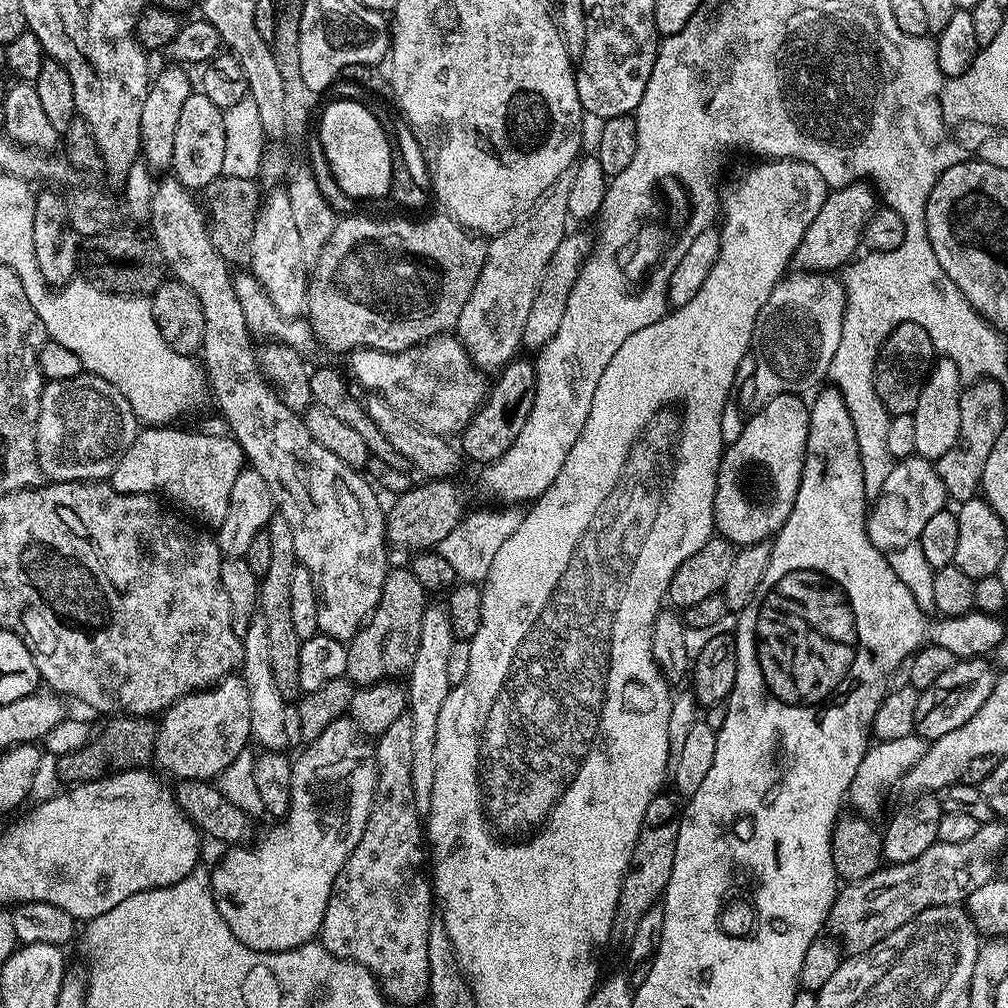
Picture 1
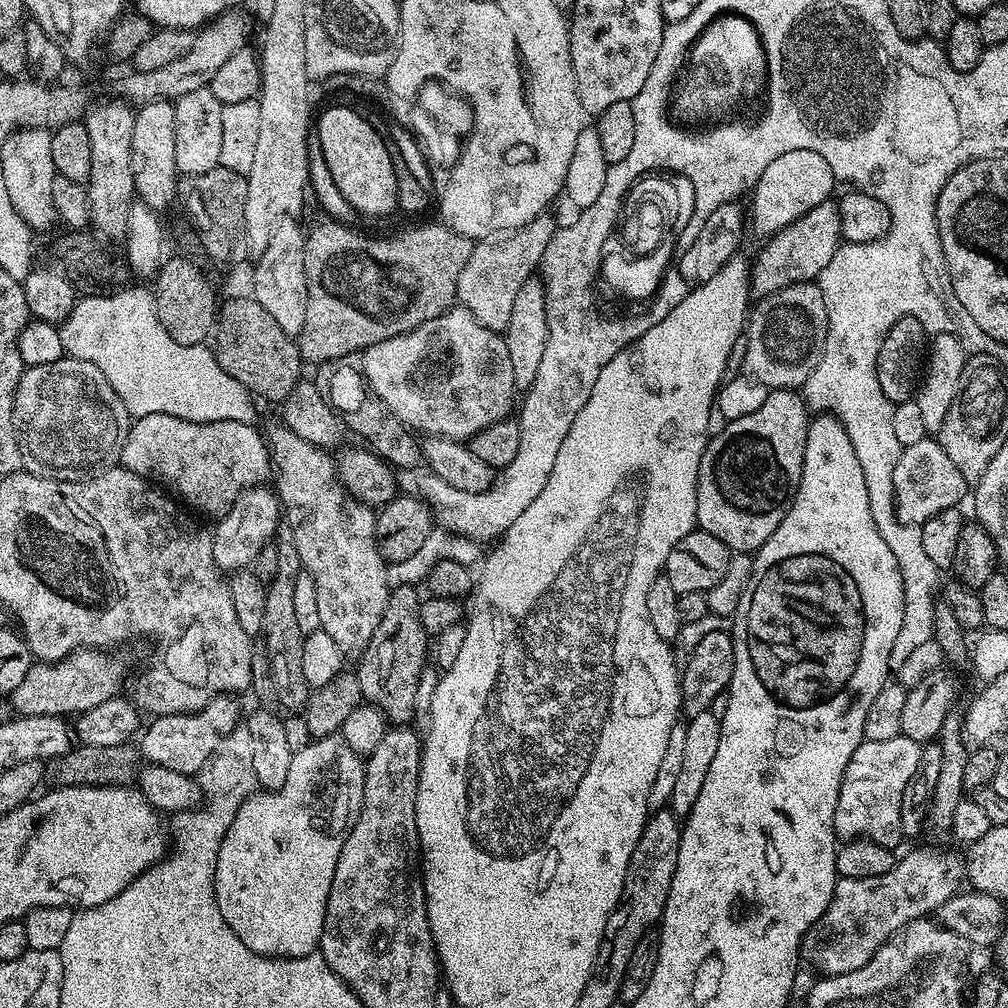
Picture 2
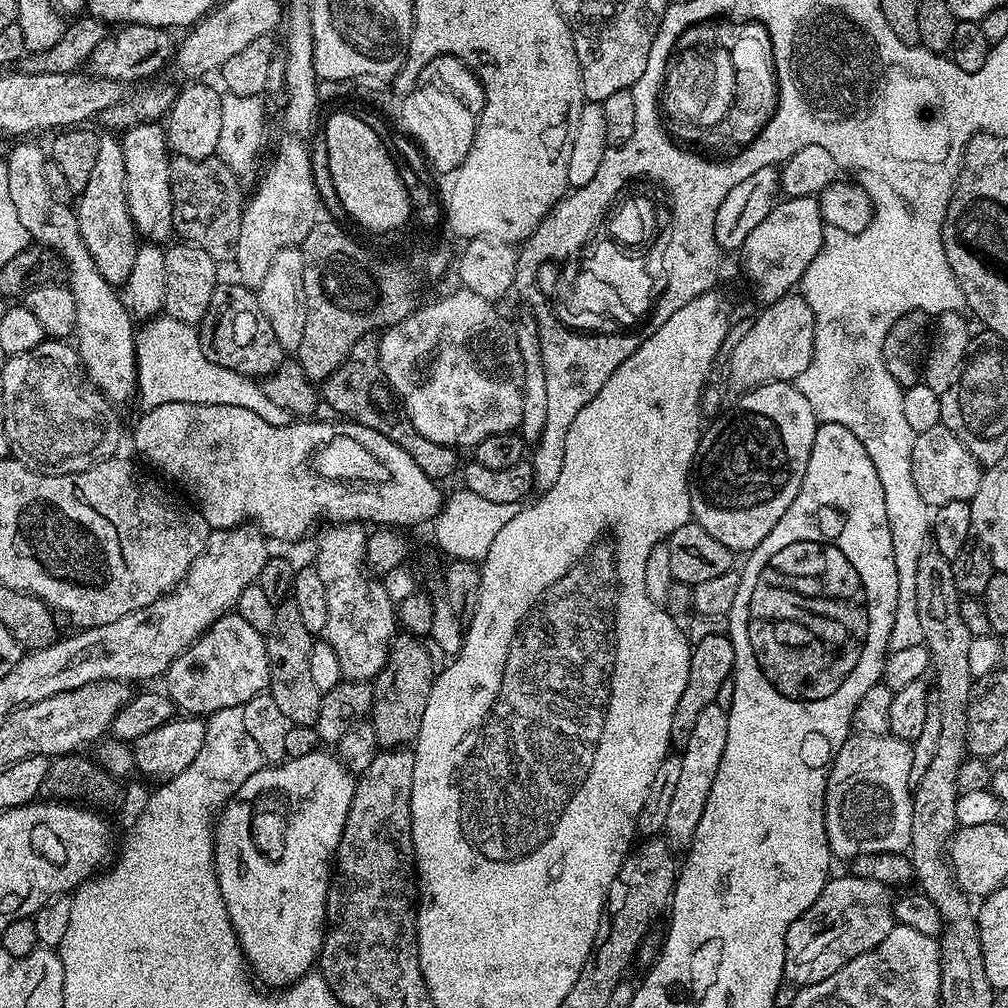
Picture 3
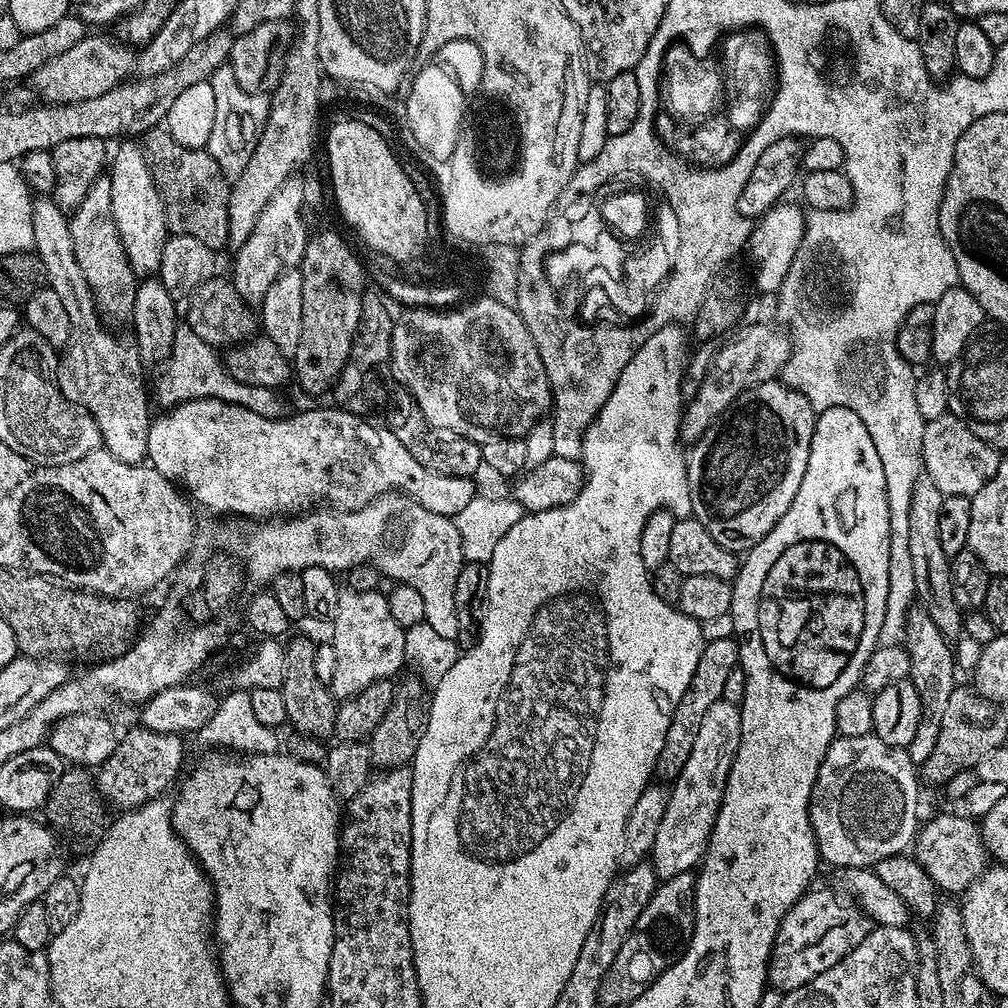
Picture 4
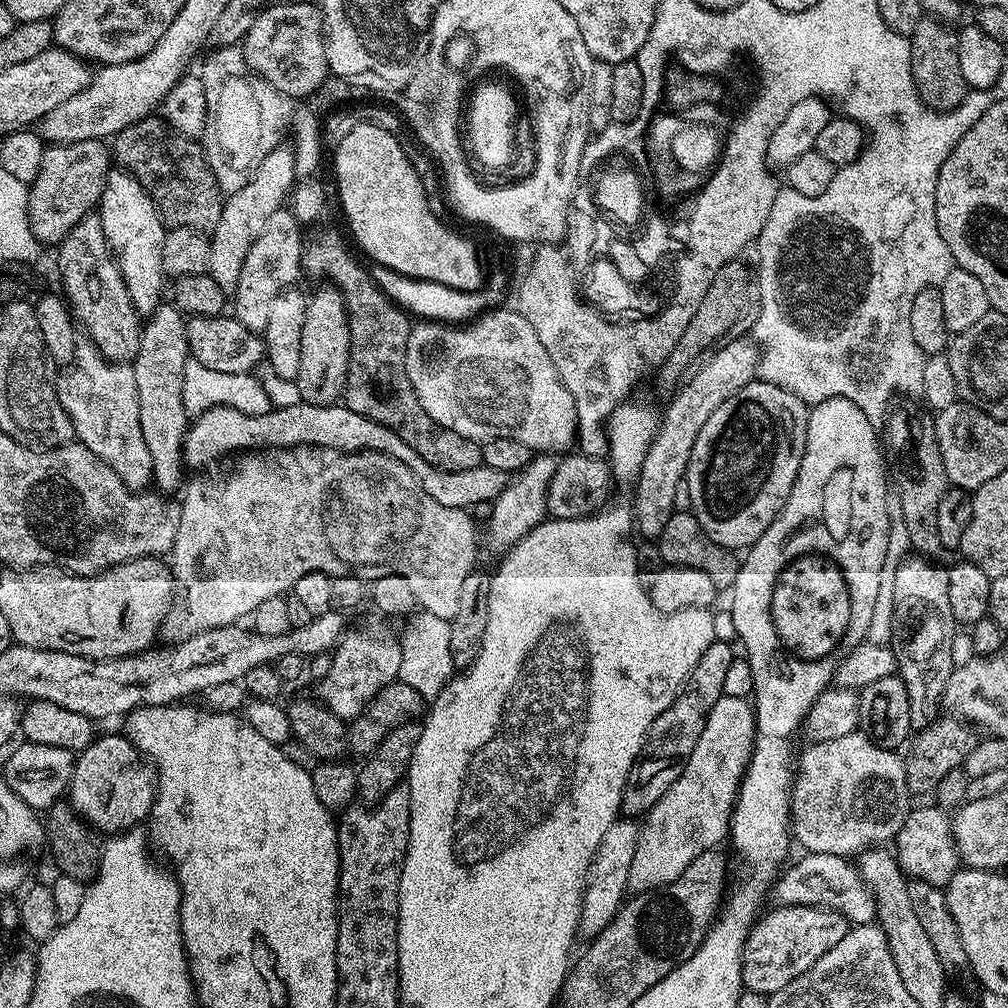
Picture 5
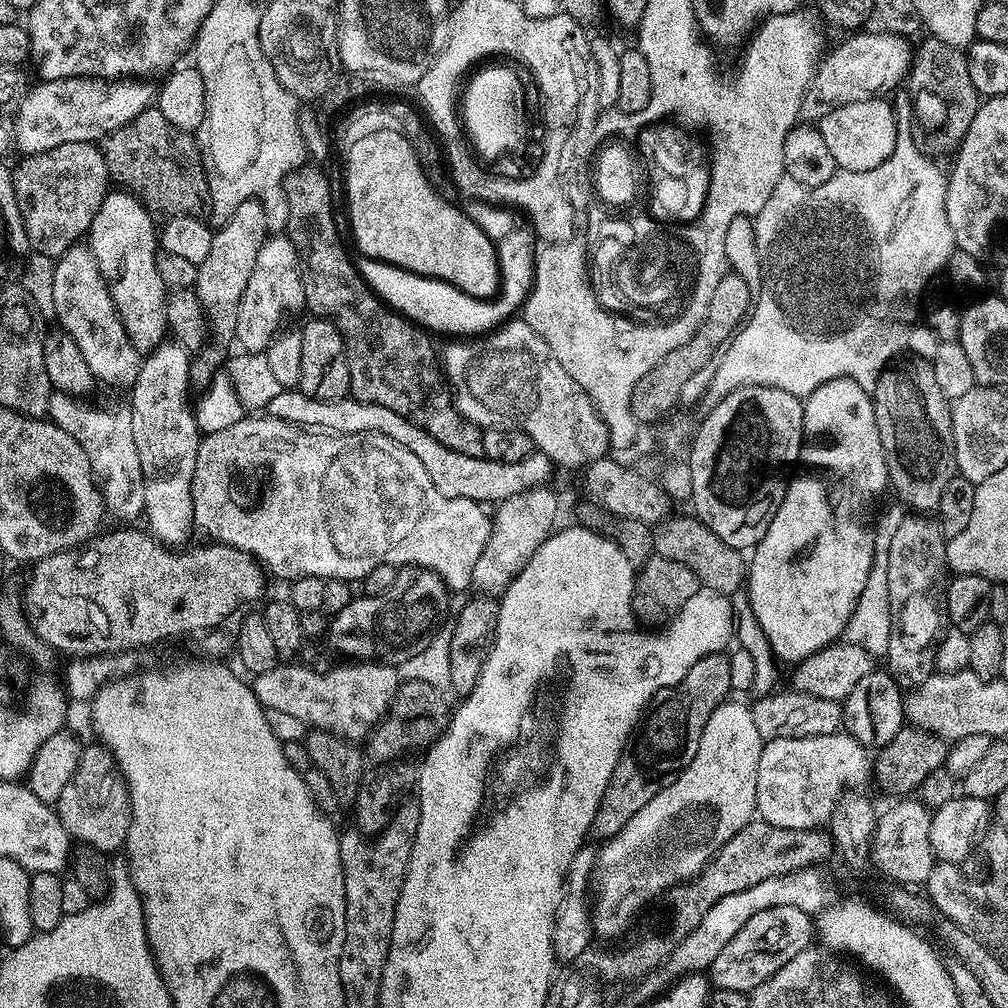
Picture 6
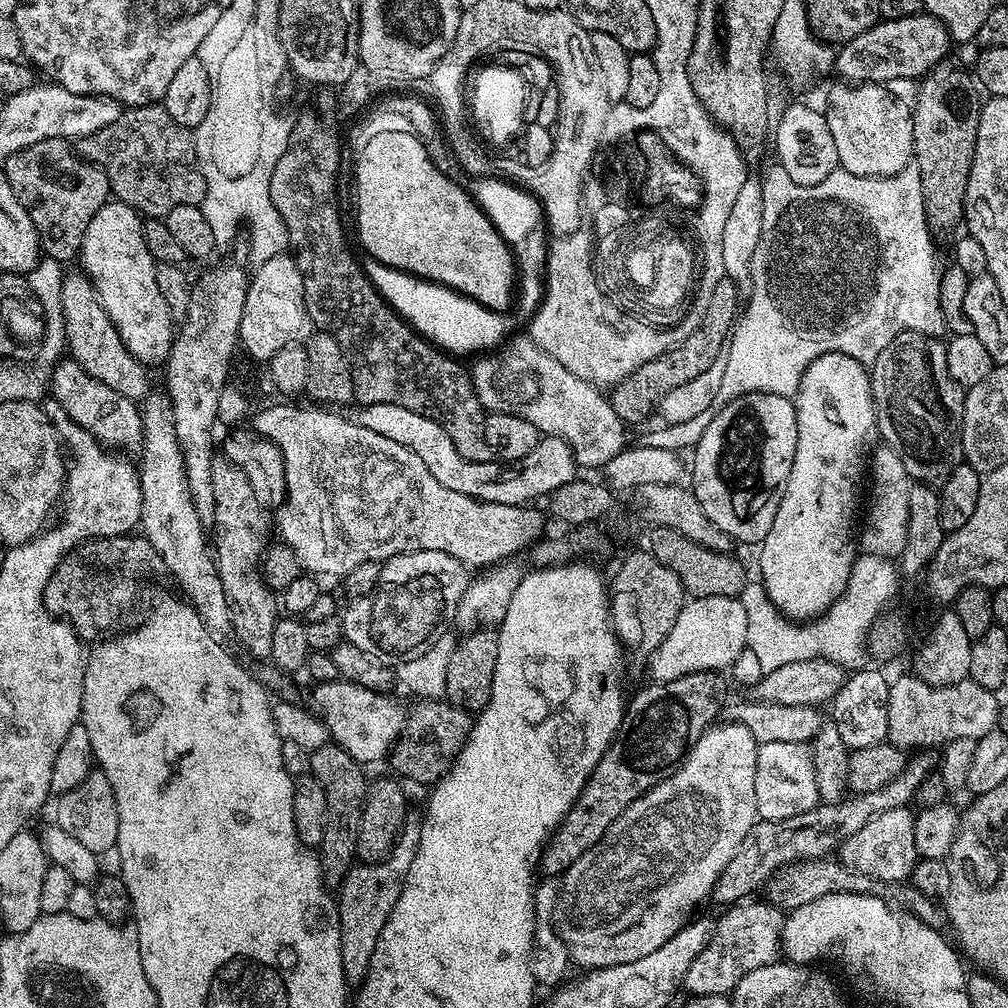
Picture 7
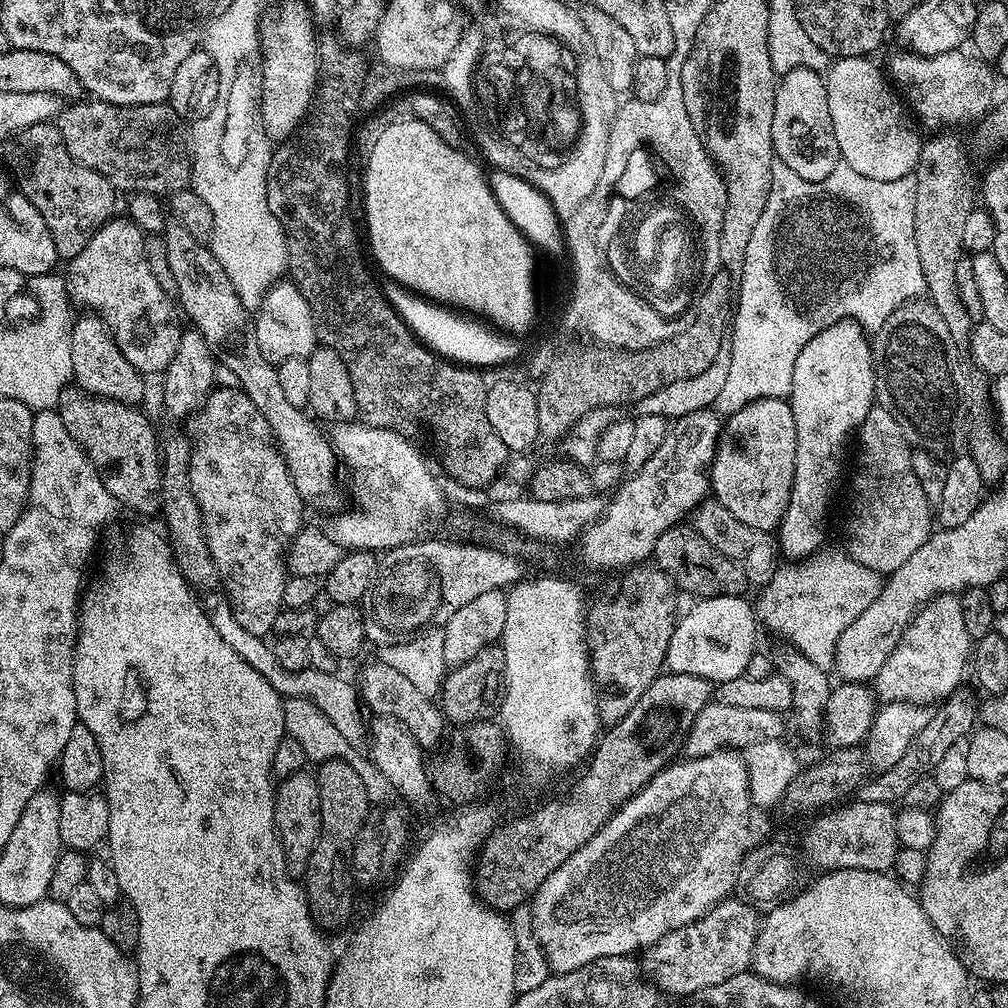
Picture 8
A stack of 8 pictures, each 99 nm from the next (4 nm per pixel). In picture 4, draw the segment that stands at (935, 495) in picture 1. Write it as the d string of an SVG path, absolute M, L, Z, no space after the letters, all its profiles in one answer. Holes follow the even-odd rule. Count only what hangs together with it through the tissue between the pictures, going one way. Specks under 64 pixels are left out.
M945 414L925 423L920 451L922 468L944 497L974 497L986 482L990 482L990 478L994 478L1002 452L975 436L967 419L959 420L952 415Z

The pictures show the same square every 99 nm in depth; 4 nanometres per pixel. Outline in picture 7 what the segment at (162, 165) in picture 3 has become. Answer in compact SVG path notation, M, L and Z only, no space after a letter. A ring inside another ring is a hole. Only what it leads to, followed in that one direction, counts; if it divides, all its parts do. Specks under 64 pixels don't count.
M119 202L103 204L86 226L86 238L78 257L82 271L92 279L110 322L118 330L126 350L146 366L163 365L174 339L174 321L156 281L157 261L146 250L144 220L135 208Z

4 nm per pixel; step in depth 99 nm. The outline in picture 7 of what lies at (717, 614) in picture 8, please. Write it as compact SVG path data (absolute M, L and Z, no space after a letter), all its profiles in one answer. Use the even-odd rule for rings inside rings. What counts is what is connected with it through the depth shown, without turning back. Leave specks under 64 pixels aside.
M697 596L689 599L678 614L678 622L650 657L653 681L673 680L695 672L731 669L734 658L747 648L747 616L734 596Z

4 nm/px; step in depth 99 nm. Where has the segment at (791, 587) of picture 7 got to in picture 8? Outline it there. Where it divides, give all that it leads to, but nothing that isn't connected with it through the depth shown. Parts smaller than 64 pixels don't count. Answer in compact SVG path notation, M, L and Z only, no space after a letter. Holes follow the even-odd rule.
M840 320L834 326L830 326L826 330L822 330L822 334L818 334L814 338L810 338L810 342L806 342L806 346L802 346L802 354L798 354L798 362L794 362L794 382L792 383L792 394L790 403L792 413L794 414L794 426L796 427L796 457L794 458L794 482L790 490L790 502L784 511L784 517L780 520L778 529L778 548L781 553L784 552L789 561L797 562L805 557L811 556L821 550L824 543L824 523L828 520L828 507L832 504L832 491L836 488L836 479L840 476L840 460L839 456L843 454L843 444L847 442L848 435L855 433L860 427L860 423L866 418L866 414L874 407L876 398L876 375L872 369L872 346L869 337L859 324L851 320Z

